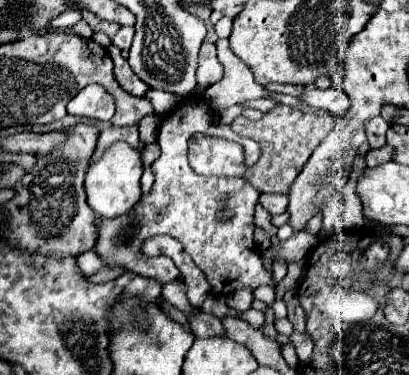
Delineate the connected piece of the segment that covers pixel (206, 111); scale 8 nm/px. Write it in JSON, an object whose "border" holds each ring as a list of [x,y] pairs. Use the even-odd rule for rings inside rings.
{"border":[[[189,96],[175,110],[163,118],[159,128],[159,146],[161,156],[153,162],[155,184],[149,196],[143,196],[127,214],[117,218],[105,218],[99,226],[99,240],[95,244],[95,254],[105,262],[107,268],[123,268],[127,272],[153,278],[161,284],[181,280],[181,274],[171,258],[145,256],[141,246],[147,238],[157,234],[169,234],[179,240],[185,252],[193,258],[193,262],[203,270],[211,290],[215,294],[233,294],[241,288],[259,288],[261,284],[273,286],[273,274],[263,266],[261,256],[255,252],[253,240],[253,214],[259,192],[243,178],[207,178],[199,176],[191,170],[187,162],[187,142],[193,134],[205,134],[215,138],[225,138],[243,146],[245,164],[253,166],[259,160],[259,144],[251,142],[251,138],[243,138],[235,134],[229,126],[213,124],[215,112],[207,106],[203,98]],[[223,208],[231,208],[235,218],[229,222],[219,222],[217,212]]]}

